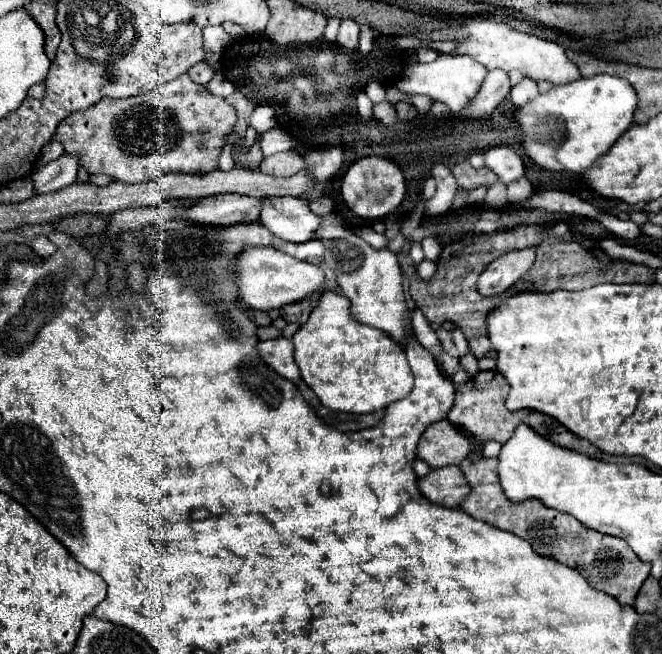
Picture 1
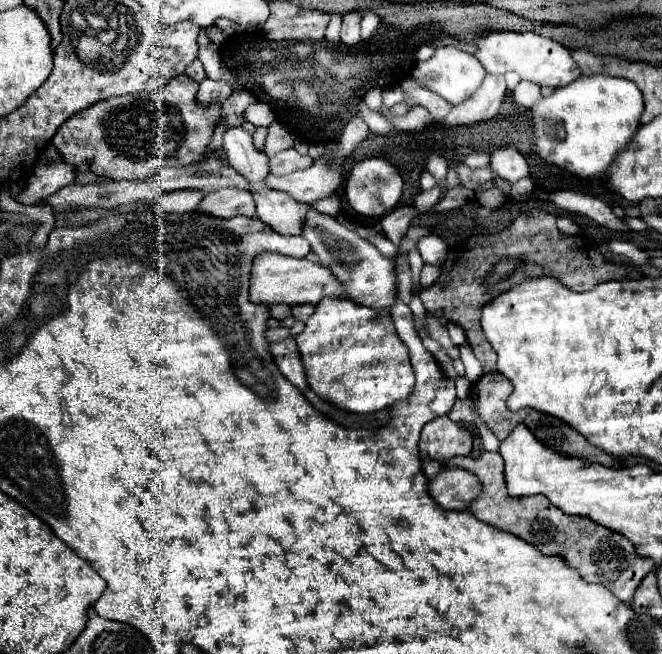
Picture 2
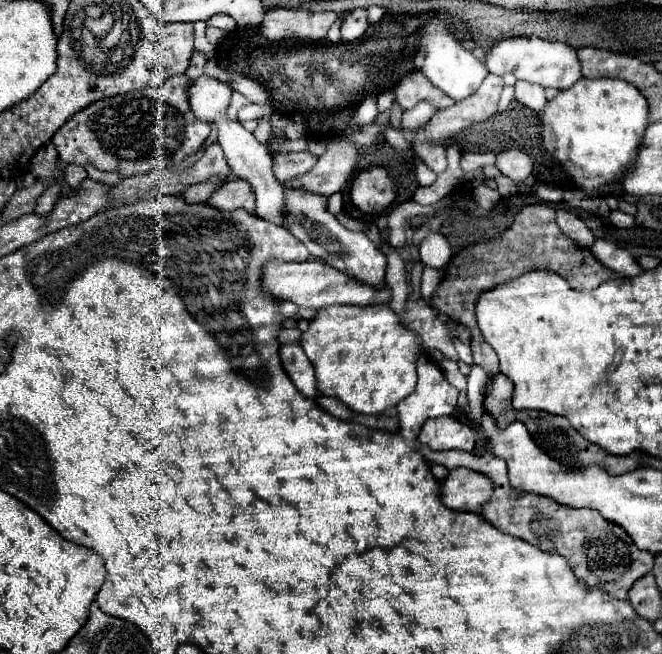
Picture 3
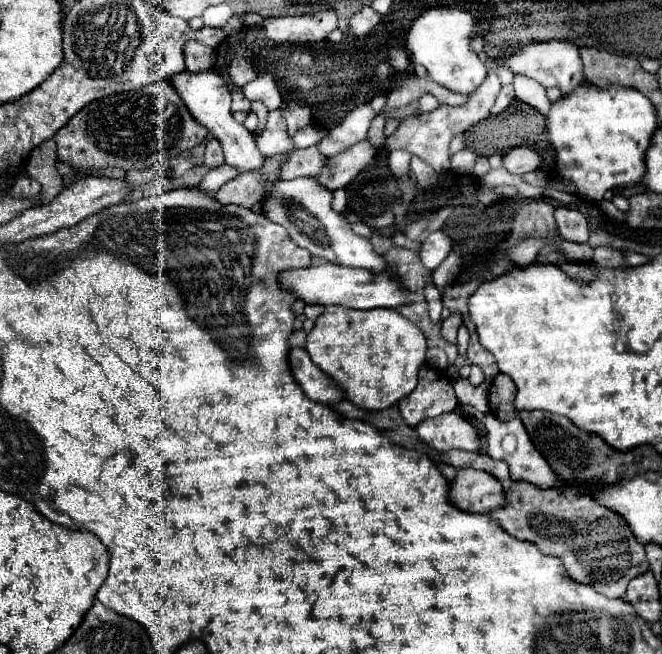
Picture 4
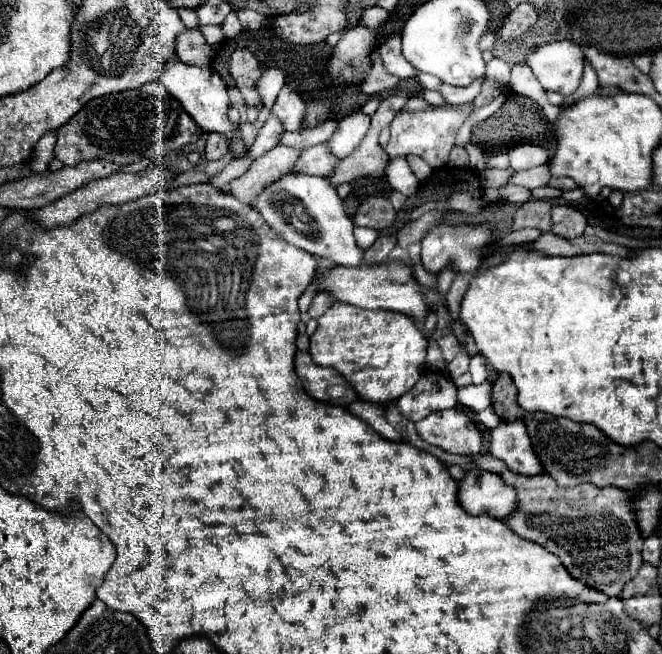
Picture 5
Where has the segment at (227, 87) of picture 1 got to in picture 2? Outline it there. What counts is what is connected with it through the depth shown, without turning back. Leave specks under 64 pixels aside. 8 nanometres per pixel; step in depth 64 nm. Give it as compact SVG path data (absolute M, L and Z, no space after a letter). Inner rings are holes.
M202 80L200 90L198 90L198 102L202 106L210 104L222 104L228 100L228 96L234 92L234 88L226 82L216 82L216 80Z

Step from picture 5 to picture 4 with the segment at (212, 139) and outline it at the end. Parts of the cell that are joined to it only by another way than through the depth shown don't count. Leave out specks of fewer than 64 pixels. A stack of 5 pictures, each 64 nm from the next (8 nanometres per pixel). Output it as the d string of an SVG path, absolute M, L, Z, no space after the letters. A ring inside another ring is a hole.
M210 140L206 144L206 152L204 152L204 166L208 168L216 168L216 166L222 166L224 164L224 154L222 154L222 146L218 140Z

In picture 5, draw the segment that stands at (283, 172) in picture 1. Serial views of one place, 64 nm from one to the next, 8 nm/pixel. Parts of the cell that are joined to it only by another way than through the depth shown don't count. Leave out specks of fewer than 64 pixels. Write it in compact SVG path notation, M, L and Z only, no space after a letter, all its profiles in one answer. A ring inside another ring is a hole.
M318 144L312 148L302 150L300 158L296 160L292 174L310 174L310 176L330 176L338 158L330 154L326 144Z

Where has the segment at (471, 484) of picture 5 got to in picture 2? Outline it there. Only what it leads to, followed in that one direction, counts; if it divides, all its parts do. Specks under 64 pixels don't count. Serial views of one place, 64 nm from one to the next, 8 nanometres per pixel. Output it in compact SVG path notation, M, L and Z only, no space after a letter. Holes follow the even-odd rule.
M444 466L438 476L428 482L428 494L444 510L468 510L480 490L480 482L458 466Z

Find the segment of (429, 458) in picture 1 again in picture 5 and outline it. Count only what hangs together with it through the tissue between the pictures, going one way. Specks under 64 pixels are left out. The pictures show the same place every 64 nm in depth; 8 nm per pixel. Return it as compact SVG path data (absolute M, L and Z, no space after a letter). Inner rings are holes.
M450 408L434 412L416 422L418 434L432 446L438 446L454 454L478 454L482 448L482 436L476 424L464 410Z

